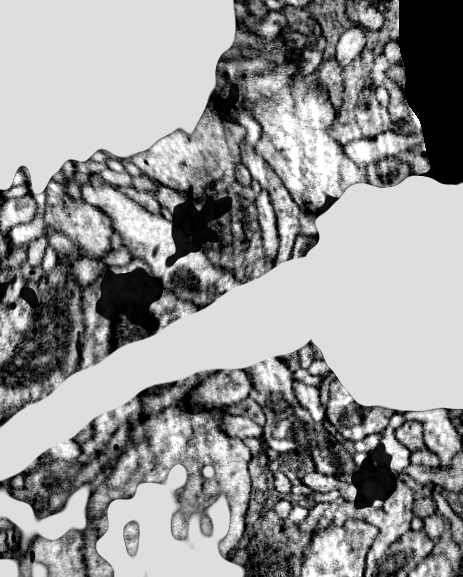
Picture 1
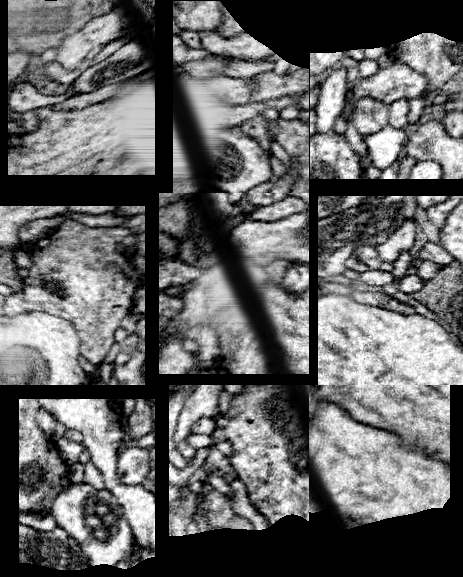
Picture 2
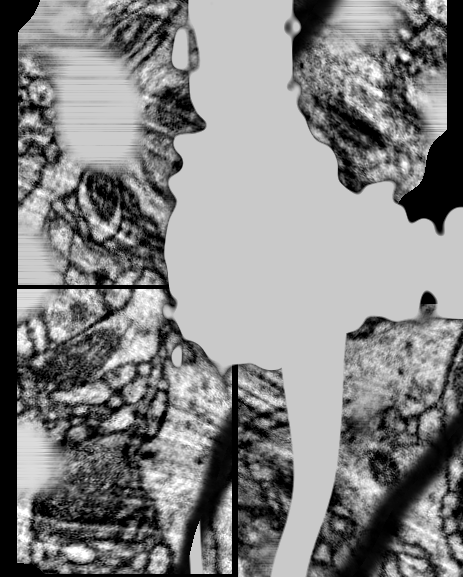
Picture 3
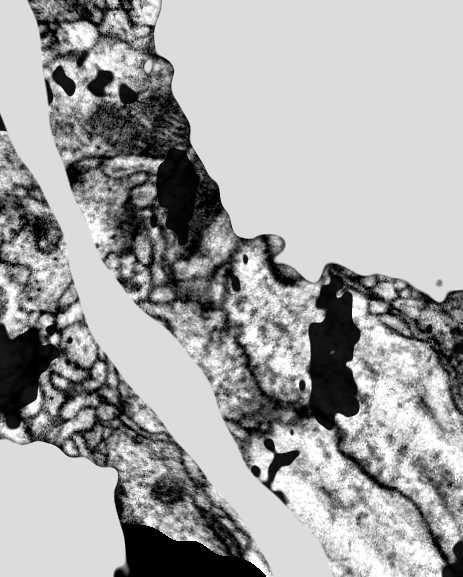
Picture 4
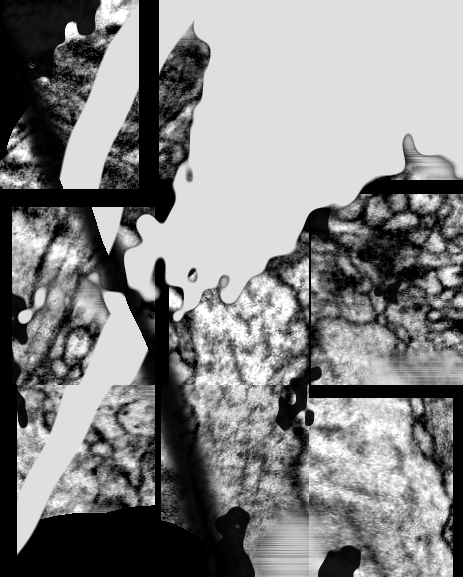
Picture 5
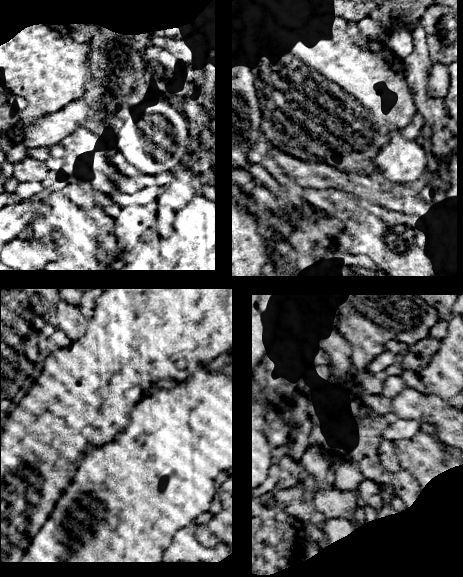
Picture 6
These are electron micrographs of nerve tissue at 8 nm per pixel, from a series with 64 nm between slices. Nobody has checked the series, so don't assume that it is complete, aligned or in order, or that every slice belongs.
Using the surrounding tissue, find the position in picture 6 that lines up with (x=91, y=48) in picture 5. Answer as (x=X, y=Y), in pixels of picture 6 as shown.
(x=339, y=105)

